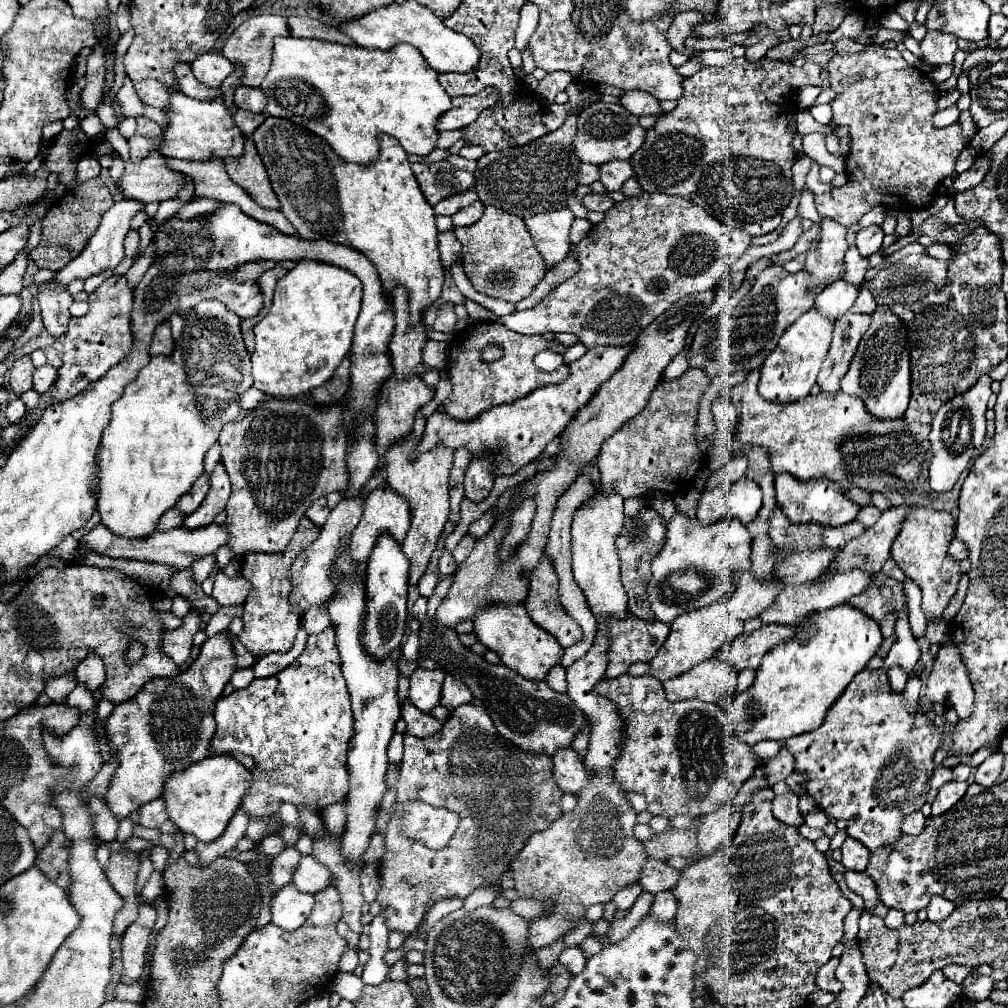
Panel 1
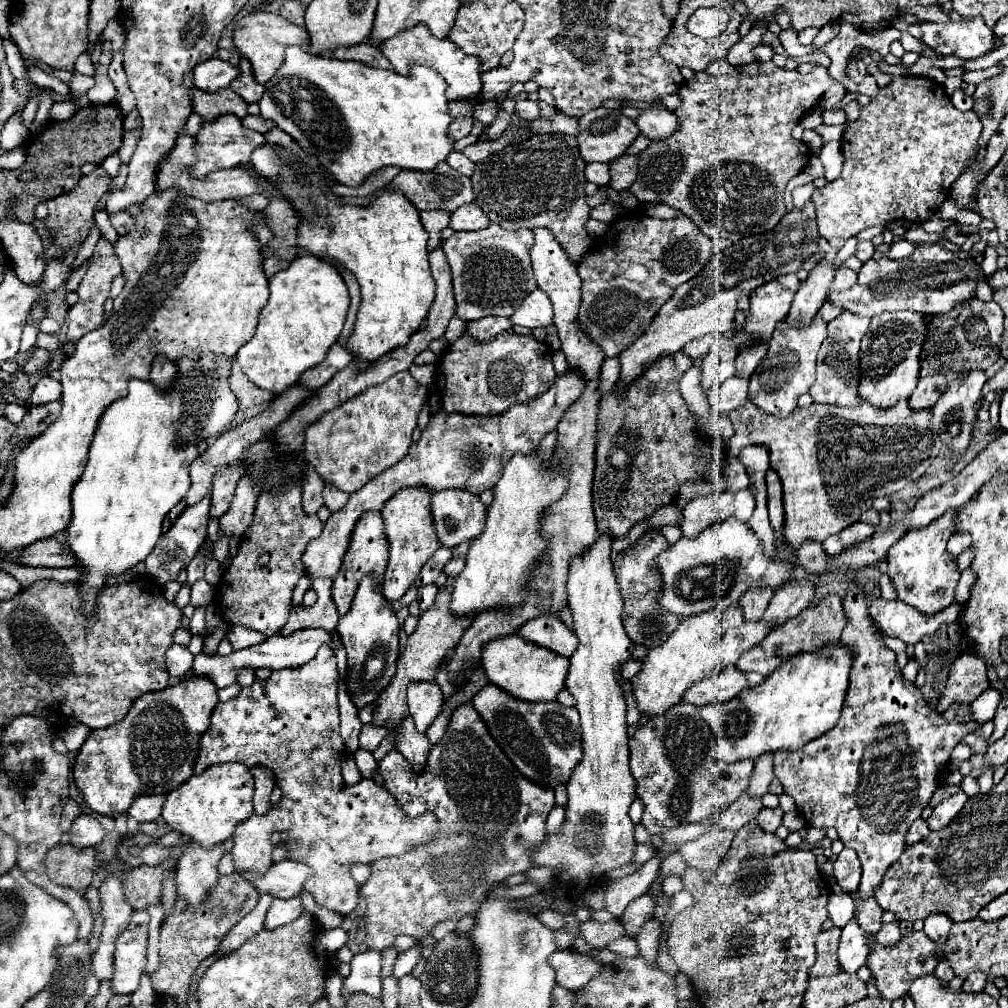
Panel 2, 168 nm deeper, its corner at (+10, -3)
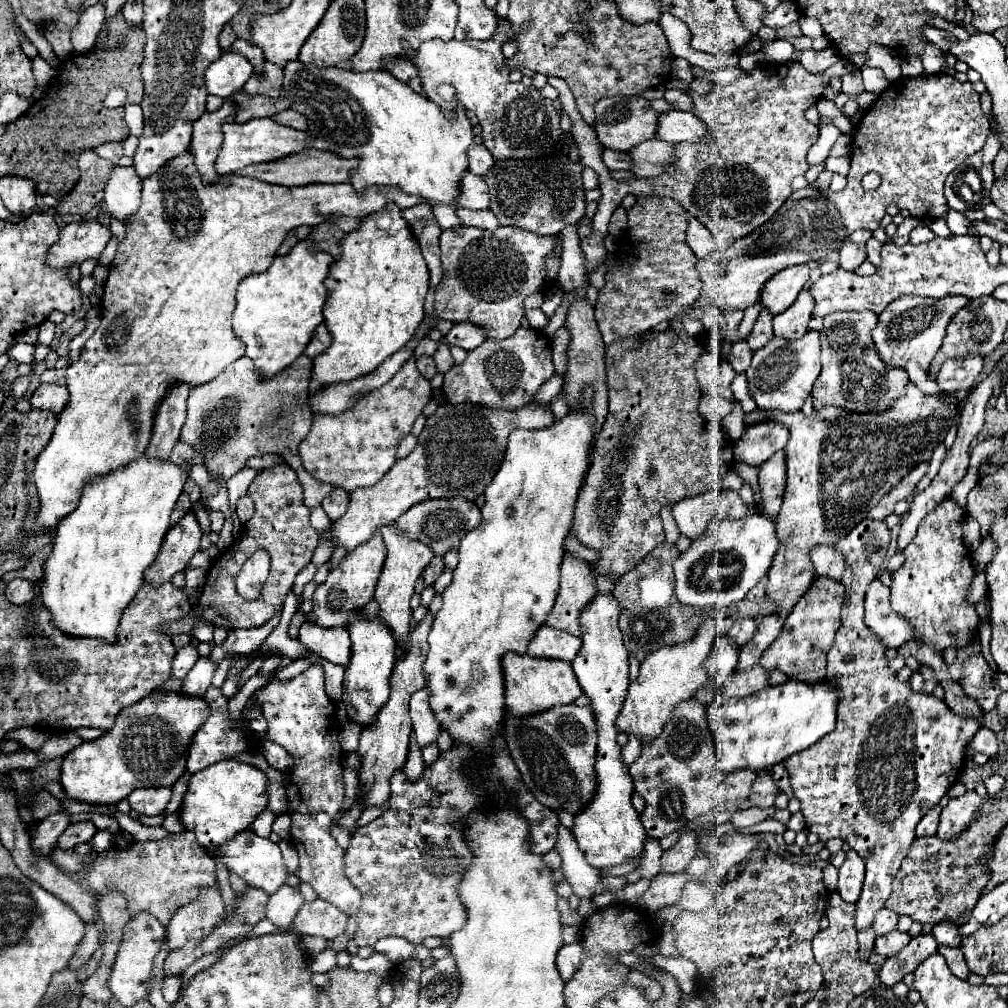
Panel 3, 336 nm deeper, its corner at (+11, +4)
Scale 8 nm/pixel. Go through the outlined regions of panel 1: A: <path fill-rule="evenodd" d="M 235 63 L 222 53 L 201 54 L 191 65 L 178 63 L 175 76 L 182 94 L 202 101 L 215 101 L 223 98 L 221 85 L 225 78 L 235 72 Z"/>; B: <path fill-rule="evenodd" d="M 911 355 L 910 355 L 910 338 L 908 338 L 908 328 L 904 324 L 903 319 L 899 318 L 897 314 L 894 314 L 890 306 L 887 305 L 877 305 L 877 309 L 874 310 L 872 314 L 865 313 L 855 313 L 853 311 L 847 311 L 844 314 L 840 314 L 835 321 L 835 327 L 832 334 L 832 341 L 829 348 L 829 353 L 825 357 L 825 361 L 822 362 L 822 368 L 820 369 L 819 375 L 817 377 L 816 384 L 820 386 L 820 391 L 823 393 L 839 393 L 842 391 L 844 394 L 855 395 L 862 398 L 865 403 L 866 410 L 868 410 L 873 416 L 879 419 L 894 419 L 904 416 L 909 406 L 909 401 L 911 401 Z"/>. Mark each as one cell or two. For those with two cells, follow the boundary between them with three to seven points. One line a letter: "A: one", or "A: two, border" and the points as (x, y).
A: two, border (190, 65), (192, 74), (199, 81), (210, 86), (218, 85), (220, 87)
B: two, border (872, 314), (871, 321), (854, 351), (849, 368), (840, 381), (839, 386), (841, 390)

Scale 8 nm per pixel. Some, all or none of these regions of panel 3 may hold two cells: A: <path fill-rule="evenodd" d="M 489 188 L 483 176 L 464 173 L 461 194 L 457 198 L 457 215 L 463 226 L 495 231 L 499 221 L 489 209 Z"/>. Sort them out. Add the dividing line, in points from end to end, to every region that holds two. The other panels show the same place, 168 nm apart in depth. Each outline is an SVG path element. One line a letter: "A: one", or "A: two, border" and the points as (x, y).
A: two, border (459, 207), (474, 209), (488, 209)

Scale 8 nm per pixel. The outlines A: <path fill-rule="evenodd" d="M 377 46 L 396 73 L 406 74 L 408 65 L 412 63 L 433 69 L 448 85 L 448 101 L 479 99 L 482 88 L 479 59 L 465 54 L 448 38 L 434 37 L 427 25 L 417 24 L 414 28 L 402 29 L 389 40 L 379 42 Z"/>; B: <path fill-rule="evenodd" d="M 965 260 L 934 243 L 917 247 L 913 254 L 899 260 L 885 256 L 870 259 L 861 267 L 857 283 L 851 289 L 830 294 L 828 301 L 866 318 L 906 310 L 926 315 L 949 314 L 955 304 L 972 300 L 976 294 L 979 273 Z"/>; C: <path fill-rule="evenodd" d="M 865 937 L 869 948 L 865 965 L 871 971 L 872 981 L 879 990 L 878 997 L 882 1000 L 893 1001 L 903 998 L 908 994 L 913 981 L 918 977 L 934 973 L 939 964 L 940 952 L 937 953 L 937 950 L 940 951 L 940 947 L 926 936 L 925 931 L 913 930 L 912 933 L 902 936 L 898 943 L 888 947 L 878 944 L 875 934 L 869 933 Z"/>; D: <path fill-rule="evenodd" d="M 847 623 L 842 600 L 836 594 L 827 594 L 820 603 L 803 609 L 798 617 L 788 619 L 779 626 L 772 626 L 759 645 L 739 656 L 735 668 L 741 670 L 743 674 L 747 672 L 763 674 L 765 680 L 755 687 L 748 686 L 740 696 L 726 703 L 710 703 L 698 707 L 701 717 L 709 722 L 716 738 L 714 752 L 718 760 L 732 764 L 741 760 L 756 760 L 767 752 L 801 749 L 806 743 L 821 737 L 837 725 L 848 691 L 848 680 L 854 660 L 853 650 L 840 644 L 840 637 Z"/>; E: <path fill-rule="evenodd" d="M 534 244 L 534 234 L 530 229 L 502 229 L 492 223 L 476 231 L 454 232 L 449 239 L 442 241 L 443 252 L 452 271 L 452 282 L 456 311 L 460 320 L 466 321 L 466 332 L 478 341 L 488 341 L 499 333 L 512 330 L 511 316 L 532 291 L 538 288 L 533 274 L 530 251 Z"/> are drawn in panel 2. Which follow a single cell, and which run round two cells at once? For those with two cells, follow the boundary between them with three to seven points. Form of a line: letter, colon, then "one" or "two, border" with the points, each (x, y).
A: one
B: one
C: one
D: two, border (839, 644), (831, 645), (828, 643), (814, 650), (800, 651), (792, 654), (765, 676)
E: two, border (509, 317), (487, 315), (467, 322)

